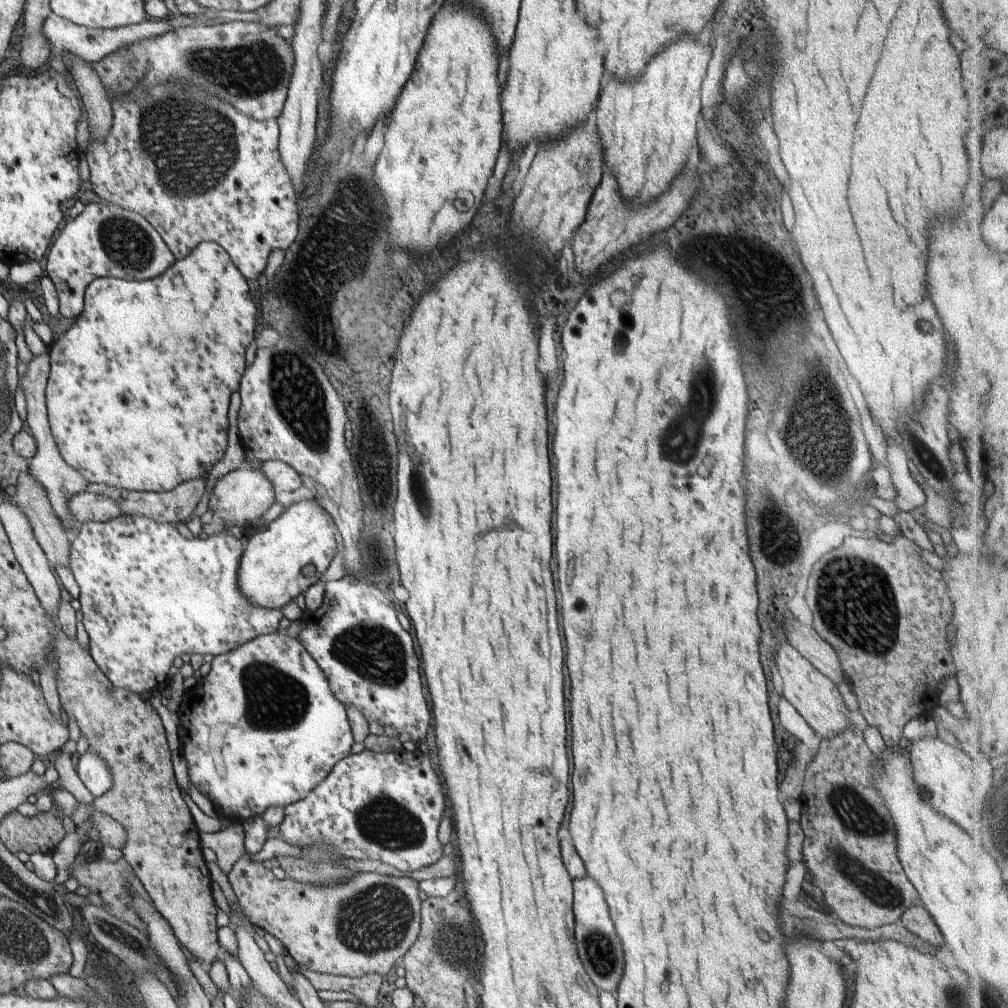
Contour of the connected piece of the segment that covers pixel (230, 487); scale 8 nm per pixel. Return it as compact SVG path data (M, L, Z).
M244 466L218 479L210 495L209 509L212 510L215 521L225 526L248 524L262 518L276 501L274 494L272 483L260 469L252 470Z

